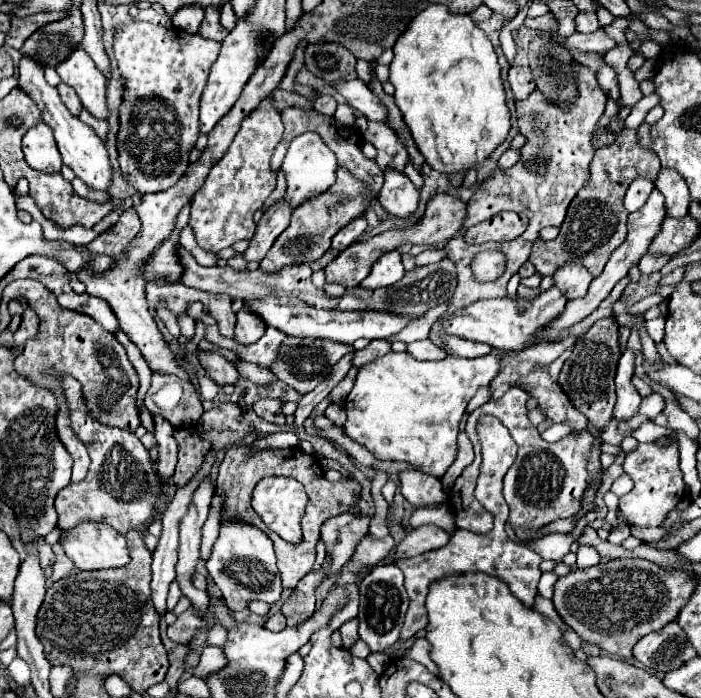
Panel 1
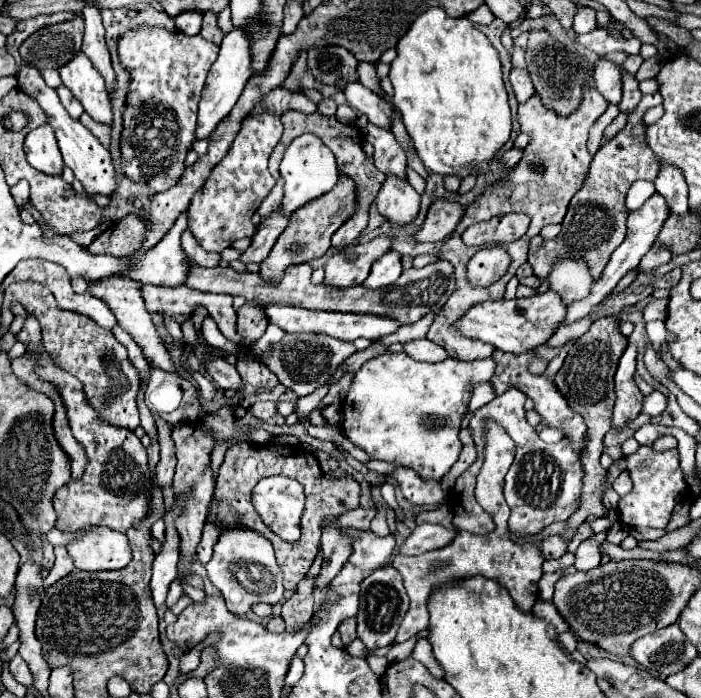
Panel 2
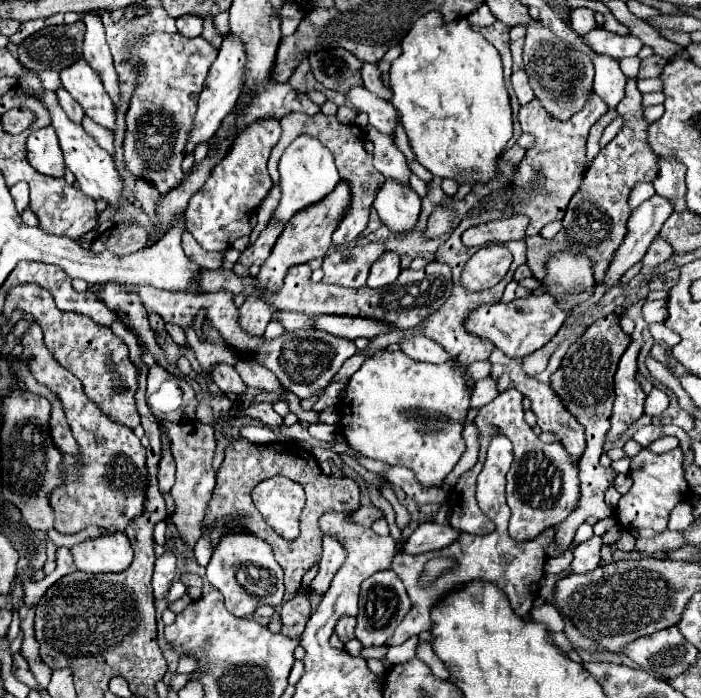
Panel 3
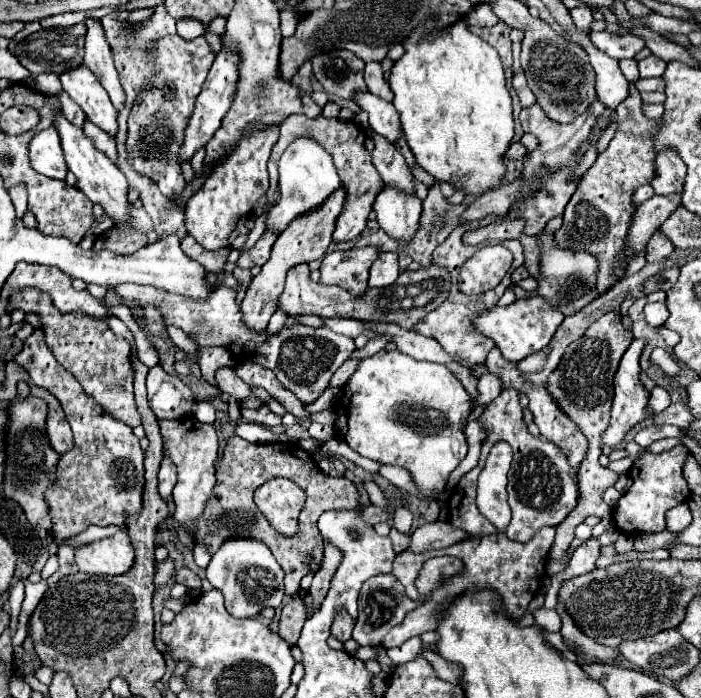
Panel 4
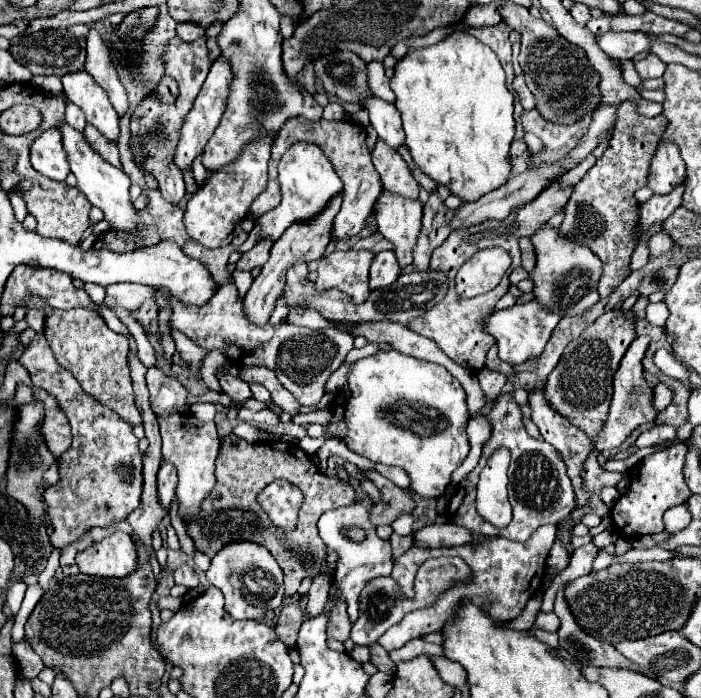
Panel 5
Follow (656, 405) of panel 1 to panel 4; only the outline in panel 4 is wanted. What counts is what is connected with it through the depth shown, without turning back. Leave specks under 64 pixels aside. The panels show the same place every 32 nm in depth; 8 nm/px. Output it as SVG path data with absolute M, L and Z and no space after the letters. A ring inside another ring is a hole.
M656 386L656 388L650 392L650 400L648 400L648 410L650 410L650 414L660 414L660 412L666 410L668 406L670 406L670 394L668 394L664 388Z

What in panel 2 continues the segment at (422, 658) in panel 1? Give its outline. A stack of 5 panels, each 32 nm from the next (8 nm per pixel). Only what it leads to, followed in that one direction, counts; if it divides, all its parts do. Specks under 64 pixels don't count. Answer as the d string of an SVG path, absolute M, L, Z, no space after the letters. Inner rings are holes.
M418 638L416 646L414 646L414 650L412 650L412 658L418 660L418 662L422 662L432 674L442 674L442 668L440 668L438 662L434 660L434 656L432 656L432 646L430 646L430 642L428 642L426 638Z

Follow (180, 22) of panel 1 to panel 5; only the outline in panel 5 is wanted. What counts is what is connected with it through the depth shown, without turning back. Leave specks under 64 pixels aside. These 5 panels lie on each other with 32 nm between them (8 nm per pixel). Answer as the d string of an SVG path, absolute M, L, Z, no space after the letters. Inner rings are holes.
M178 24L178 36L184 42L194 42L196 38L204 36L206 32L200 28L200 24Z

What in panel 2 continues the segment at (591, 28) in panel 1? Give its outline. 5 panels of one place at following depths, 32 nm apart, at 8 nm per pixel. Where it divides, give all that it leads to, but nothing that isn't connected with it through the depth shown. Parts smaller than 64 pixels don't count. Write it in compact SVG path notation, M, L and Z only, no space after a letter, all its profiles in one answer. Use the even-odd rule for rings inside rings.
M578 8L576 16L574 16L574 32L582 30L582 32L590 32L596 30L598 22L596 22L596 12L592 8Z

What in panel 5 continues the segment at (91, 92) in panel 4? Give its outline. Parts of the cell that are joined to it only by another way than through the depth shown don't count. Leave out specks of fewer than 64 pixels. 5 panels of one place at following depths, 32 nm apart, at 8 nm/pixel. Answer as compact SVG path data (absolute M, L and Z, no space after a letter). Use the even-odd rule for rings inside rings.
M86 70L72 72L68 76L62 76L64 94L82 108L86 114L86 120L94 124L108 140L118 140L118 114L112 108L108 94L92 76L88 76Z

